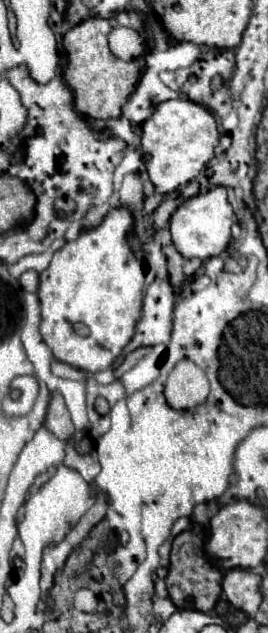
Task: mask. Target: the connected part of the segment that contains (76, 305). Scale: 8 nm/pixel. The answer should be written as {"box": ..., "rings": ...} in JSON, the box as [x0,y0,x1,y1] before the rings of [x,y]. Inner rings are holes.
{"box":[38,208,144,374],"rings":[[[112,208],[98,228],[80,232],[80,236],[74,242],[66,242],[64,248],[60,248],[54,254],[50,266],[40,274],[40,288],[38,288],[38,298],[42,308],[40,334],[58,362],[70,364],[86,374],[102,372],[108,366],[112,366],[112,362],[120,356],[122,348],[134,336],[136,320],[140,320],[144,266],[138,258],[134,258],[130,246],[132,246],[132,214],[126,208]],[[76,324],[86,324],[88,334],[80,336],[76,332]]]}

